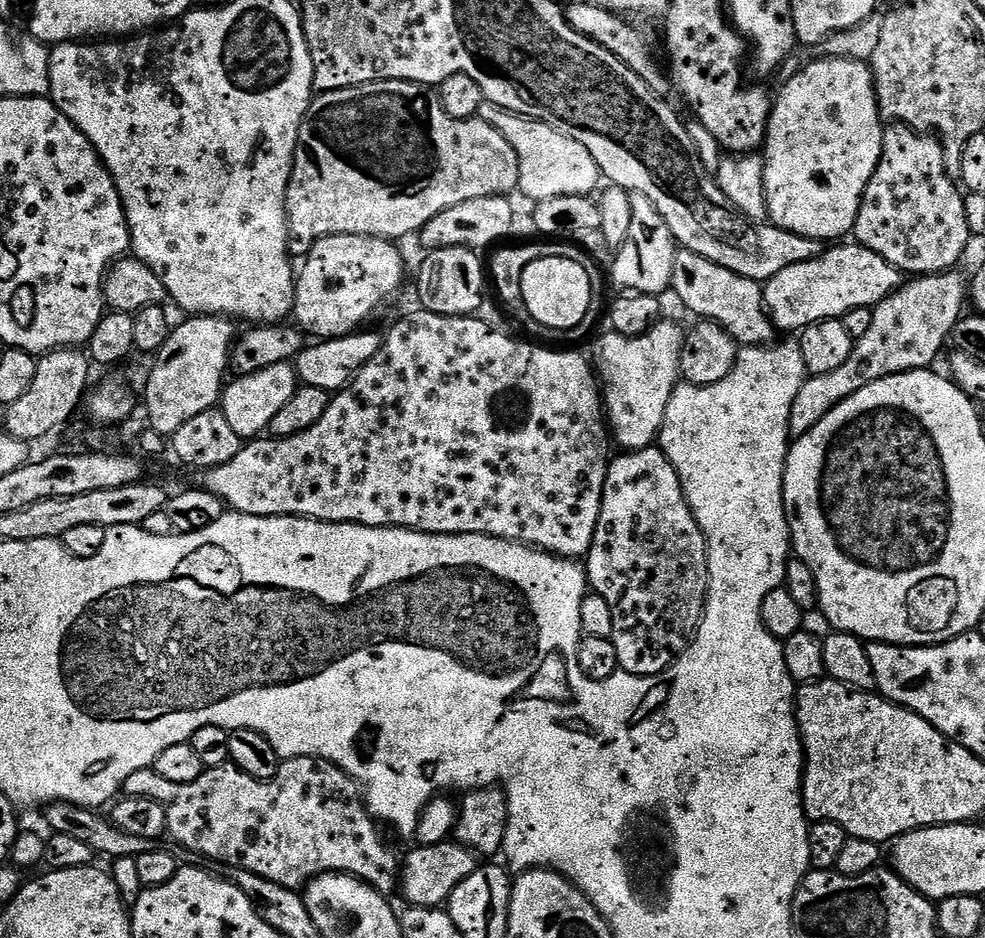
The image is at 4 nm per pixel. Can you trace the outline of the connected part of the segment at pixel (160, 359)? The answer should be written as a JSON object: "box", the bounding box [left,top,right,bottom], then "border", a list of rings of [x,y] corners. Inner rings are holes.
{"box":[146,316,238,438],"border":[[[194,316],[185,321],[185,324],[177,323],[173,327],[166,346],[160,348],[146,384],[146,414],[149,420],[147,423],[152,430],[165,438],[171,438],[178,426],[190,422],[190,418],[219,405],[226,387],[224,375],[230,372],[232,346],[238,339],[237,325],[231,319],[222,316]]]}

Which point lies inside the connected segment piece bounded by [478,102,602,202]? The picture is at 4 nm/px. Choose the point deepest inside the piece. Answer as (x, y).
(552, 165)

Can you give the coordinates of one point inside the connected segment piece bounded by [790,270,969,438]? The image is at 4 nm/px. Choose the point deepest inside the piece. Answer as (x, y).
(908, 330)

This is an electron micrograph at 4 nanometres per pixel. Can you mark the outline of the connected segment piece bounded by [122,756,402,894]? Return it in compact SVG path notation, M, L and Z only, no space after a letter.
M296 756L293 760L284 760L273 780L255 780L250 778L250 774L246 774L231 762L217 768L206 768L203 774L198 778L194 778L194 782L189 784L169 782L166 778L162 778L162 774L156 772L155 767L143 768L134 774L130 774L128 781L122 785L122 792L124 796L150 798L154 802L158 802L168 810L171 823L174 825L174 832L176 828L176 840L182 847L189 848L190 851L197 852L198 855L205 856L208 860L217 860L218 863L224 864L223 866L228 868L250 870L250 874L258 874L262 878L270 878L270 882L278 882L282 886L297 890L303 889L316 876L321 876L327 872L345 872L347 876L357 876L359 880L366 881L369 886L378 889L379 892L392 894L392 891L397 891L402 871L401 857L399 855L396 857L380 841L380 832L376 829L378 827L377 821L368 813L368 807L364 805L364 797L360 785L351 776L347 776L336 764L331 764L328 760L323 760L317 756Z

